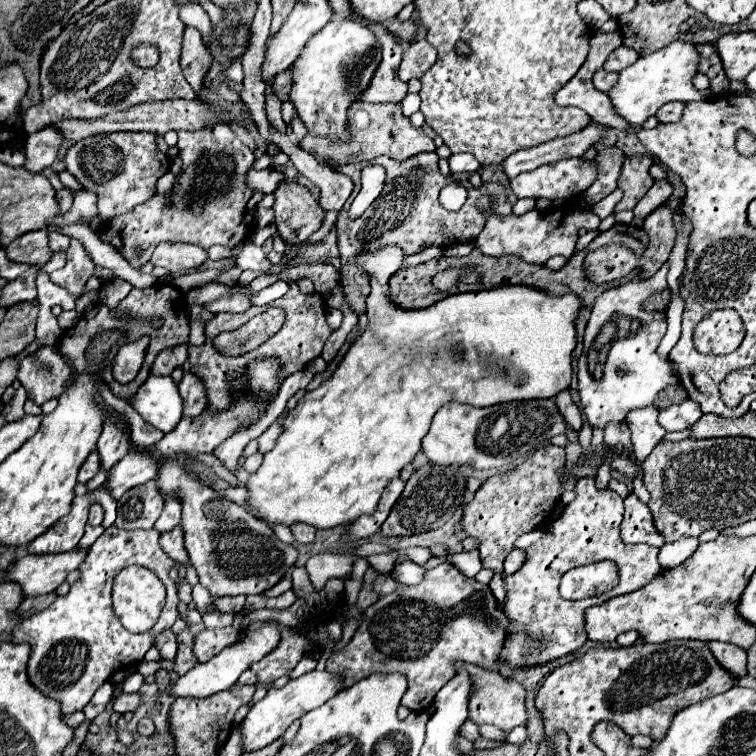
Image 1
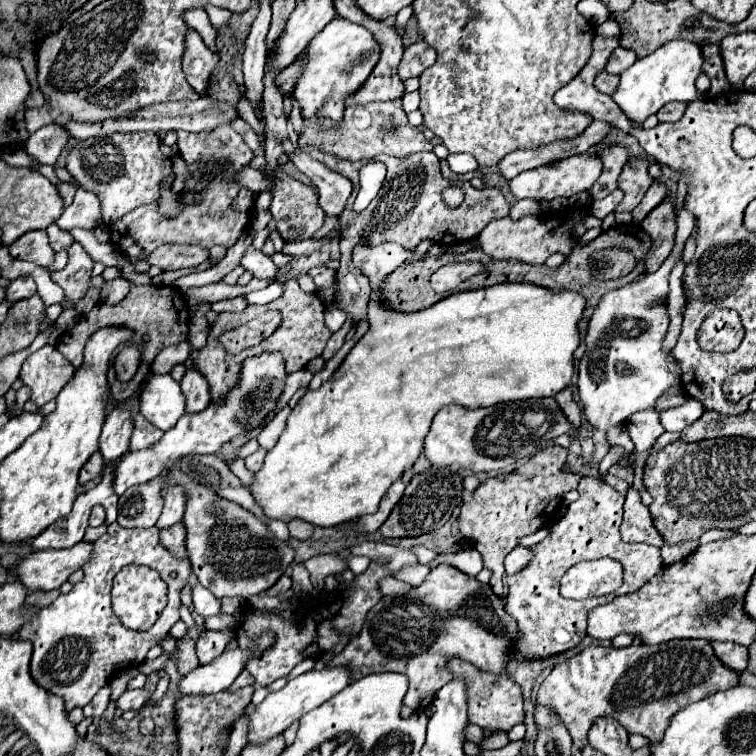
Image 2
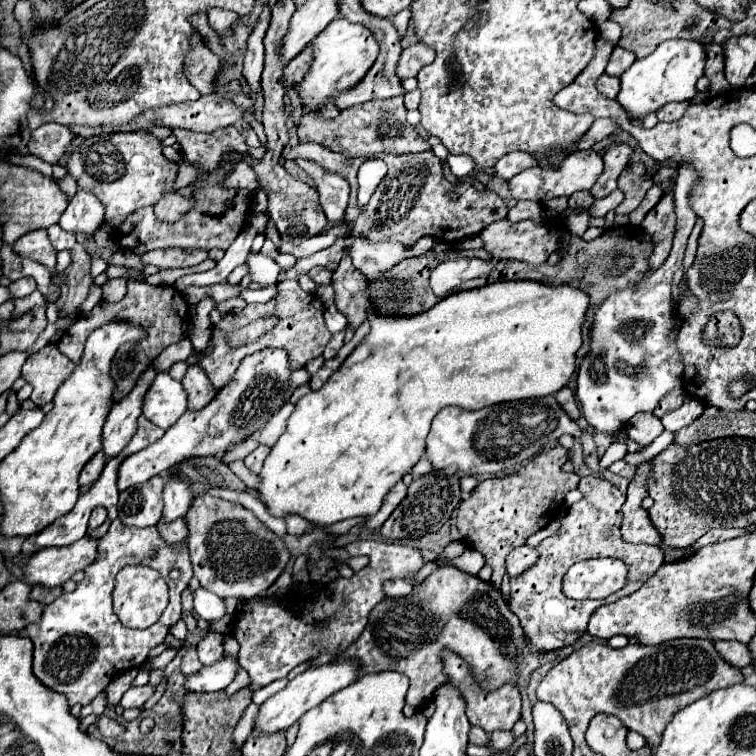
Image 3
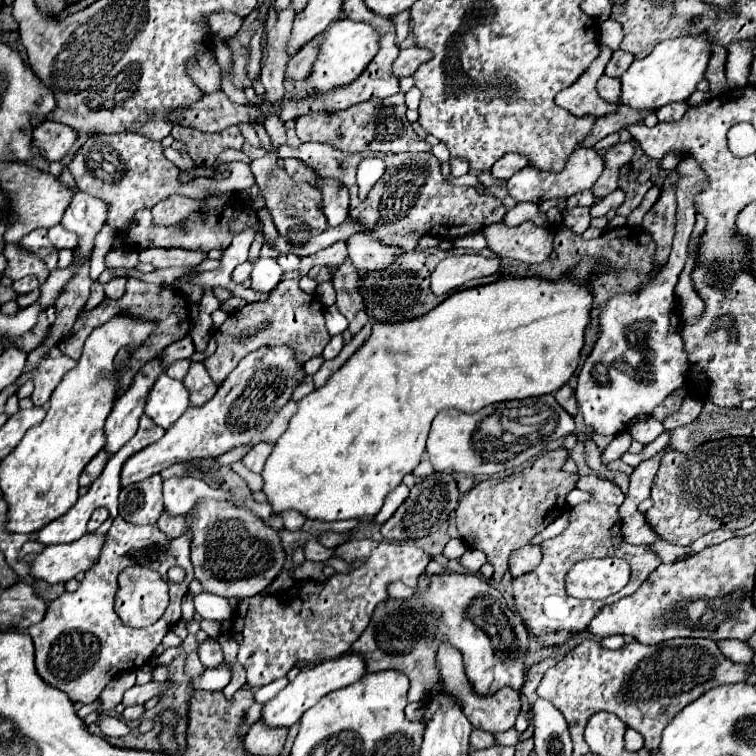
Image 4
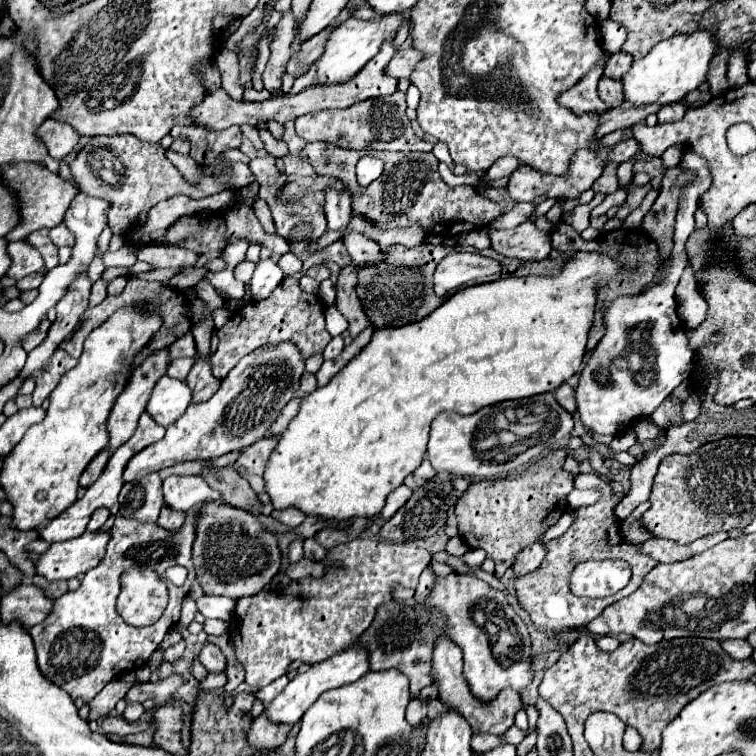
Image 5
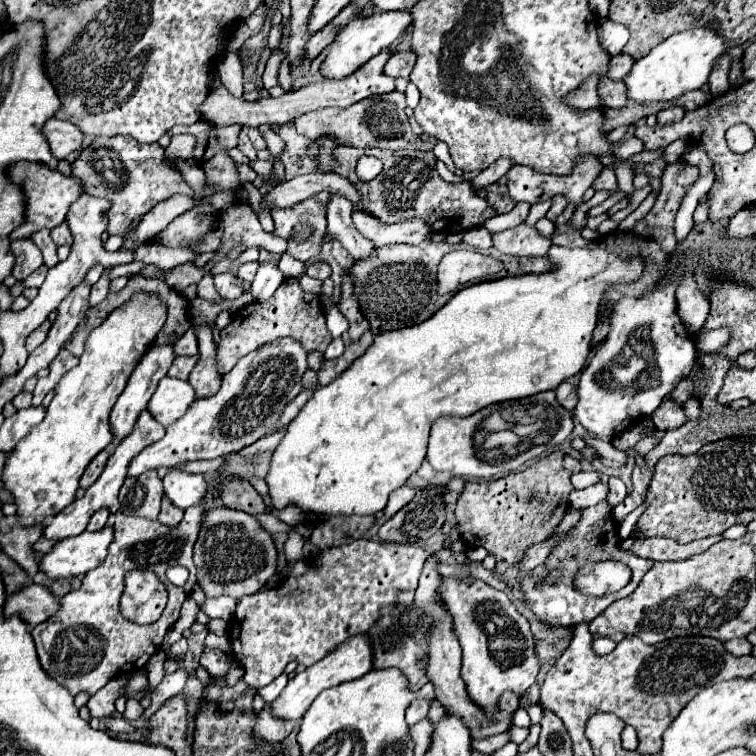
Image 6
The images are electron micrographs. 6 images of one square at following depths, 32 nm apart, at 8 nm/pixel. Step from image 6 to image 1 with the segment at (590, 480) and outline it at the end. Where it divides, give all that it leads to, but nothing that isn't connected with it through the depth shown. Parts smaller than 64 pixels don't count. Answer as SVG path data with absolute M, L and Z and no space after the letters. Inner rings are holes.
M580 478L574 492L576 500L570 502L562 516L550 524L544 538L526 548L528 560L524 566L512 576L504 578L508 588L504 612L512 620L512 636L508 636L502 652L504 664L542 664L578 650L586 640L584 612L590 606L604 604L614 596L640 590L662 570L658 562L658 548L648 544L624 544L620 540L620 516L624 512L624 498L620 498L610 488L598 488L594 478ZM596 560L616 562L620 570L620 584L602 596L592 596L580 602L564 600L558 594L560 578L564 572L578 564Z

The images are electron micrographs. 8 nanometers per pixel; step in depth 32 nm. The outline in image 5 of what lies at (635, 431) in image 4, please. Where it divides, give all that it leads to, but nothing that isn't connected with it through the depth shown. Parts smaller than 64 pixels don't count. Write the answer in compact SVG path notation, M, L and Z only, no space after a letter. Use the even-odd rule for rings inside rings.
M644 418L644 420L636 422L634 430L636 430L636 434L638 434L638 440L650 440L650 438L656 438L656 436L662 432L650 418Z

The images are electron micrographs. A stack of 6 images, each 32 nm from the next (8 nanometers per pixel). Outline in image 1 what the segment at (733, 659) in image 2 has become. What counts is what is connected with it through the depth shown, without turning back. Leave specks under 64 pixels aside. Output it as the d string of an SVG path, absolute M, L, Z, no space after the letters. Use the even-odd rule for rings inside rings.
M708 642L708 646L712 654L716 656L716 660L736 678L746 674L746 650L744 648L736 648L734 644L728 644L728 642Z

